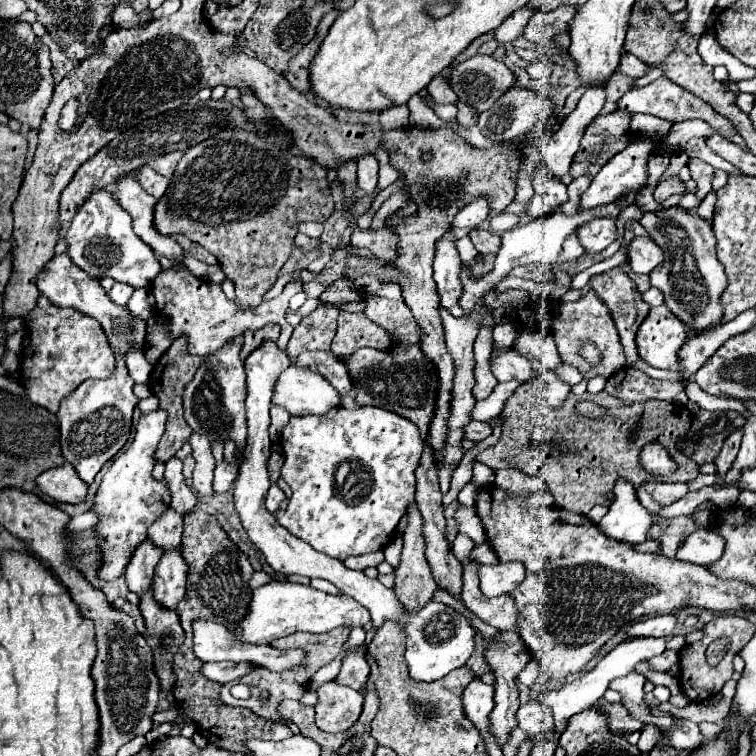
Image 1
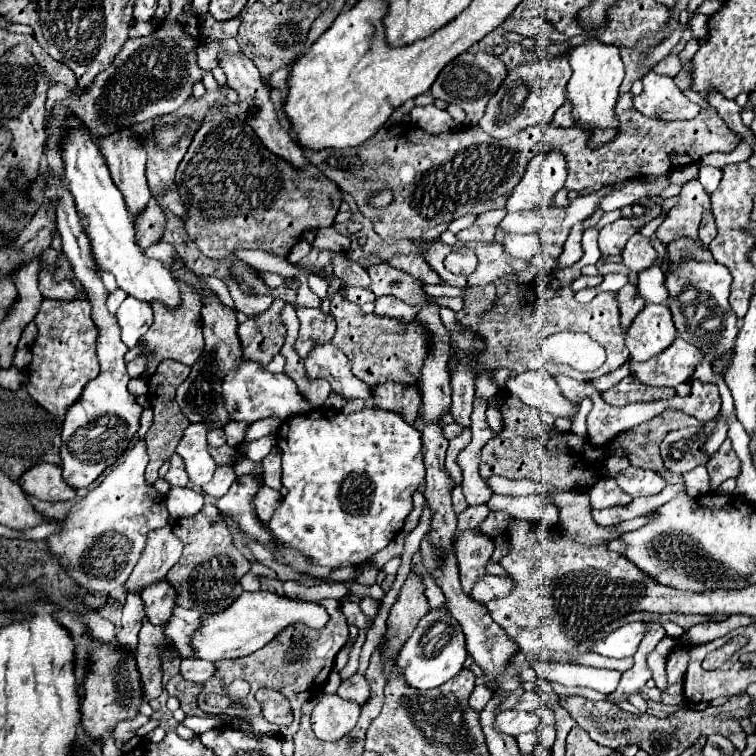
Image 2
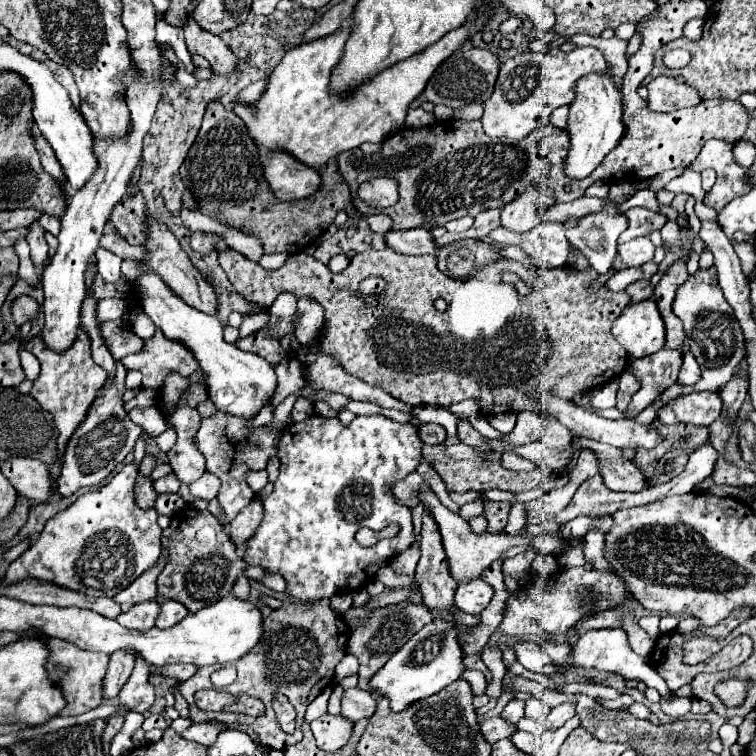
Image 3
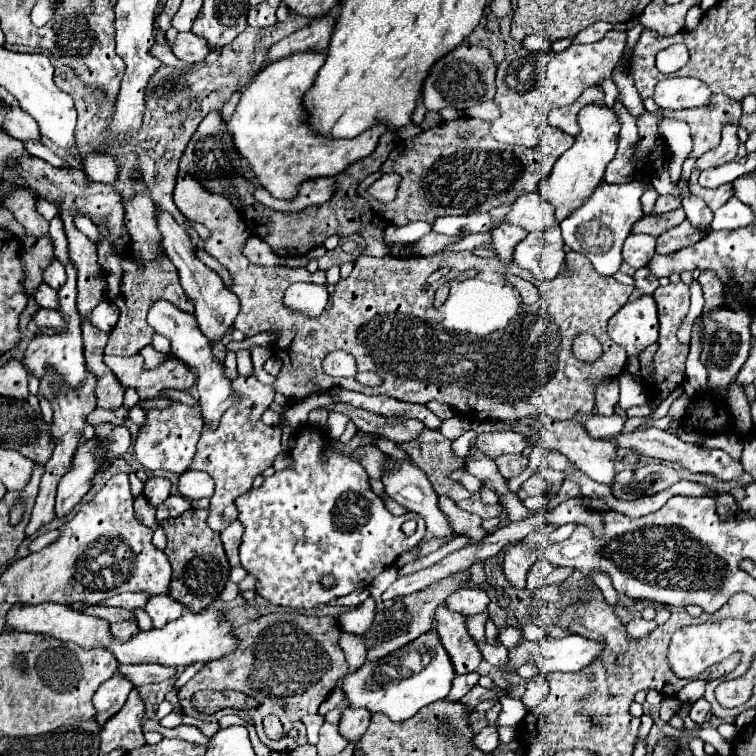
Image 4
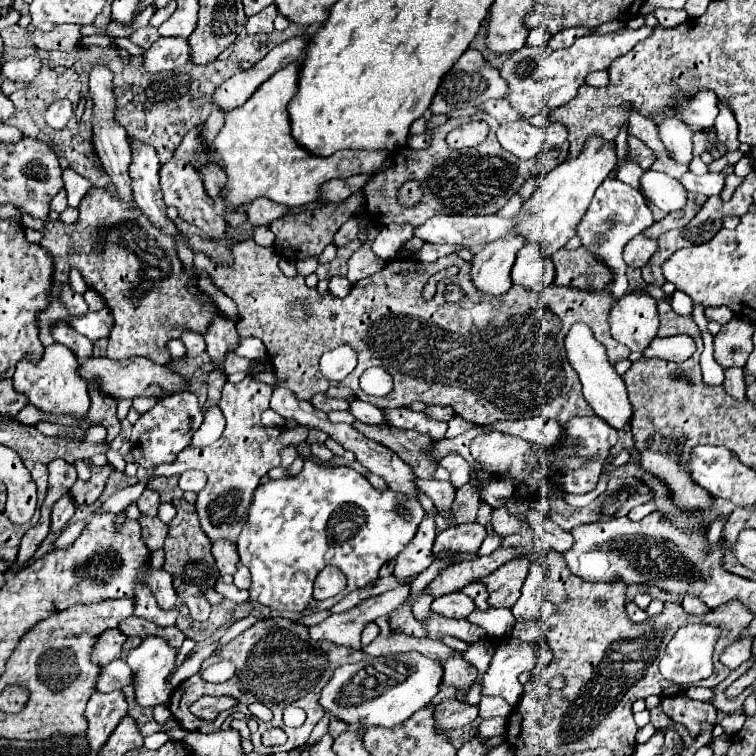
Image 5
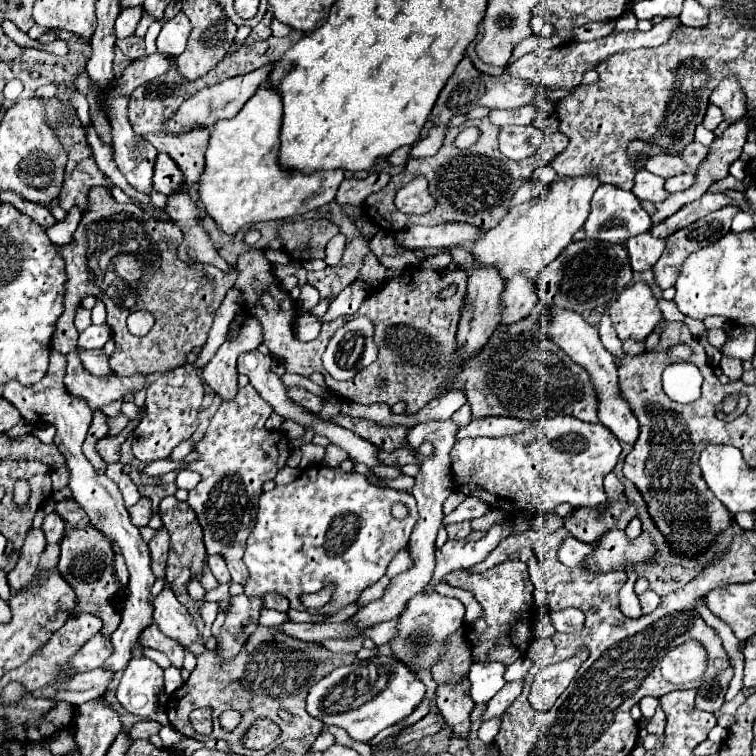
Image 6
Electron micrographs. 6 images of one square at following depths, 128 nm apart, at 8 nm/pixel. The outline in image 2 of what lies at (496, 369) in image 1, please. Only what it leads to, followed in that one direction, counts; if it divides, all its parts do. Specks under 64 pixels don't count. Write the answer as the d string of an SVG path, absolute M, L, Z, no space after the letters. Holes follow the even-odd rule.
M528 370L508 380L508 392L518 396L524 404L552 414L554 418L568 418L574 422L578 406L562 396L556 380L544 370Z

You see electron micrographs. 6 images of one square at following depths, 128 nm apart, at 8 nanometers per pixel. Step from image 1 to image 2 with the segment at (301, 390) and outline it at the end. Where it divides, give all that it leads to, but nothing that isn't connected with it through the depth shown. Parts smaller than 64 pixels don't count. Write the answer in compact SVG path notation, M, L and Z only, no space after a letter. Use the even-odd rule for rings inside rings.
M242 358L240 364L232 368L222 380L222 396L232 420L244 420L248 424L268 416L280 416L282 420L288 420L288 416L292 418L310 410L310 402L302 398L294 380L288 374L272 374L264 370L262 364L246 358Z

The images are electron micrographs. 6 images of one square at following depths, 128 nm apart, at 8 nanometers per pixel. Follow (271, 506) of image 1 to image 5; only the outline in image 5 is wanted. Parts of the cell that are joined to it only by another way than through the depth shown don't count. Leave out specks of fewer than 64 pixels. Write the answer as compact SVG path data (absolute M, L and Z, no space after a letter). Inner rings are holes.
M220 540L212 546L212 556L216 560L216 568L220 572L220 576L226 574L234 574L236 572L236 564L238 564L238 552L236 546L228 544L226 540Z

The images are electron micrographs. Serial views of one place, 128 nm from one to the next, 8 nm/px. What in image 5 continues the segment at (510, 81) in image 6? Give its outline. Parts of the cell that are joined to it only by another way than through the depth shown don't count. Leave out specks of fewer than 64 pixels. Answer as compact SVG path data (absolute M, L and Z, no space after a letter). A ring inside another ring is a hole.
M466 50L460 60L454 64L454 68L442 78L442 84L432 100L430 112L432 114L448 114L456 108L468 108L468 106L480 106L490 98L506 98L508 96L508 82L500 76L496 68L492 68L478 50Z

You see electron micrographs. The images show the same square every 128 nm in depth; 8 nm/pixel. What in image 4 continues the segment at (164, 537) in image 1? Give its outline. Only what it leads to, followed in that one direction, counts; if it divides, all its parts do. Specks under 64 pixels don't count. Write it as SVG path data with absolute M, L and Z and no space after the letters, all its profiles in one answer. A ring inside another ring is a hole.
M122 594L122 596L108 598L104 604L106 606L120 606L126 610L136 610L136 608L144 608L146 602L148 602L148 594Z

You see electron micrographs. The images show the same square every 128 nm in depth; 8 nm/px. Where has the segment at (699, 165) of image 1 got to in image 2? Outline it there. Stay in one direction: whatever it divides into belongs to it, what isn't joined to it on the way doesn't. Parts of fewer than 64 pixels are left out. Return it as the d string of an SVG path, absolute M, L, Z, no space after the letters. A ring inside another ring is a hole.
M698 178L688 182L680 190L678 198L678 204L670 208L668 218L656 230L656 238L662 242L664 248L668 248L668 244L678 238L698 240L698 226L702 214L710 208L710 196L704 192Z

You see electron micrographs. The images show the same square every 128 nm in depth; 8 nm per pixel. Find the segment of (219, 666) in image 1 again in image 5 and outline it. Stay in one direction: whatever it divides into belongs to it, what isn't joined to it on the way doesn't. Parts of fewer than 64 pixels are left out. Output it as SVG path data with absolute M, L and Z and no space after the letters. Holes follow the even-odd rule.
M114 660L112 664L106 664L96 680L98 692L112 692L120 690L124 686L132 684L132 670L124 660Z

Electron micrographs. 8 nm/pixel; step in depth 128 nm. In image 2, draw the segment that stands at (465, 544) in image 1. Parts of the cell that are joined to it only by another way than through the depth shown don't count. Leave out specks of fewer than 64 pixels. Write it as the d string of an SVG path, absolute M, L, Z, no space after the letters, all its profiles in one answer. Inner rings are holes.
M486 504L469 506L457 516L457 528L454 536L459 536L468 529L477 528L490 513Z

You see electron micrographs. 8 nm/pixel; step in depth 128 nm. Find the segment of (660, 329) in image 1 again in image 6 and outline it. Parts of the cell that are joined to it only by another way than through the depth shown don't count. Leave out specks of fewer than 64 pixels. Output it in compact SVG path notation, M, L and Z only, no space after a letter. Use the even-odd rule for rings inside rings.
M636 282L628 286L608 306L608 314L612 318L612 326L616 328L620 340L626 340L626 338L646 340L646 336L662 320L658 300L654 298L646 282Z

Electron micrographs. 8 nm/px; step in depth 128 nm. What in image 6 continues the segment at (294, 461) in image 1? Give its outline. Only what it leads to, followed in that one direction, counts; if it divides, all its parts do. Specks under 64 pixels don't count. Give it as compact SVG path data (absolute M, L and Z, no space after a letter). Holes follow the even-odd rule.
M314 466L310 470L302 470L298 480L286 486L276 486L270 492L260 496L260 508L256 526L248 536L248 546L244 554L244 564L248 568L248 580L244 584L244 594L248 596L264 596L266 592L278 592L288 598L290 608L306 610L298 596L302 592L320 592L324 586L334 584L332 598L326 606L318 610L310 610L312 614L332 616L344 606L356 602L364 588L378 582L396 556L396 552L408 544L410 532L418 520L416 500L408 492L396 492L372 486L362 474L344 474L338 468ZM402 502L408 508L408 516L398 520L392 516L390 508Z

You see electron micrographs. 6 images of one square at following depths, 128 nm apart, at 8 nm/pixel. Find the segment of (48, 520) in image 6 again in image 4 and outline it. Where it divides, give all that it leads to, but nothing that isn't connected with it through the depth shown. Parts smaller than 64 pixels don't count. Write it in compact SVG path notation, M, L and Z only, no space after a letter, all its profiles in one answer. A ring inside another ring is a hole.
M98 424L96 426L96 438L86 440L84 444L78 446L74 460L72 460L72 470L60 480L58 484L58 494L56 494L56 516L66 516L74 510L74 506L82 500L82 496L92 488L92 480L98 474L98 470L106 464L112 462L112 458L120 458L132 444L132 436L128 428L124 426L112 426L112 424Z

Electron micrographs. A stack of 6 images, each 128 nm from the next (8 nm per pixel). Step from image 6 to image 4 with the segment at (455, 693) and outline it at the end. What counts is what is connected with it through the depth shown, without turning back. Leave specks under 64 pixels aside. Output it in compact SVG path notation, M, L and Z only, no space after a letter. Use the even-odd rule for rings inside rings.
M438 606L436 632L440 636L444 650L448 652L448 656L454 664L454 672L456 674L476 672L478 664L482 662L482 654L480 654L480 650L476 650L474 640L468 636L465 617L458 612L446 610L444 606Z

